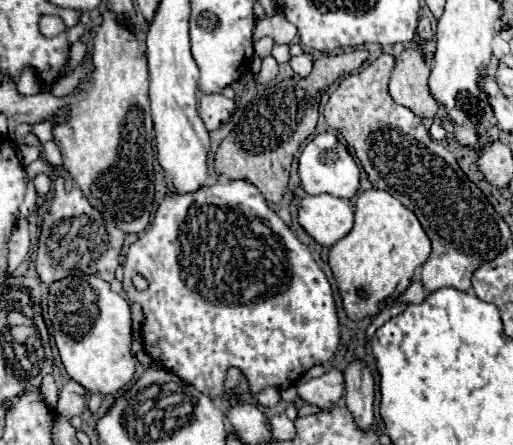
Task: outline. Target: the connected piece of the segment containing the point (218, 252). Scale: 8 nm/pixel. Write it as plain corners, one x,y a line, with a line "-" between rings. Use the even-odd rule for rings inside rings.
220,179
218,183
208,185
208,187
200,187
198,191
192,191
192,193
178,193
174,189
168,189
166,197
162,199
162,203
160,203
160,207
156,211
154,221
128,247
126,261
124,261
124,281
122,281
122,285
124,285
124,291
126,291
128,299
142,305
142,313
144,313
144,323
142,323
144,351
158,365
162,365
168,373
174,373
176,377
180,377
182,381
190,383
192,387
196,387
200,393
208,395
210,399
224,397
228,401
234,401
234,395
228,395
224,391
224,379
226,379
226,371
230,367
236,367
236,369
242,371
252,395
258,395
260,391
264,391
264,387
276,387
280,391
288,389
290,385
296,383
296,379
300,375
304,375
316,363
328,363
334,357
334,353
338,349
338,343
340,343
340,325
338,325
336,305
334,305
332,289
330,289
330,283
328,283
324,271
314,261
310,249
268,207
268,203
262,197
262,193
258,191
258,187
254,187
250,181
244,181
244,179
234,179
234,181
-
136,273
142,275
148,281
148,287
144,291
138,291
132,285
132,277

